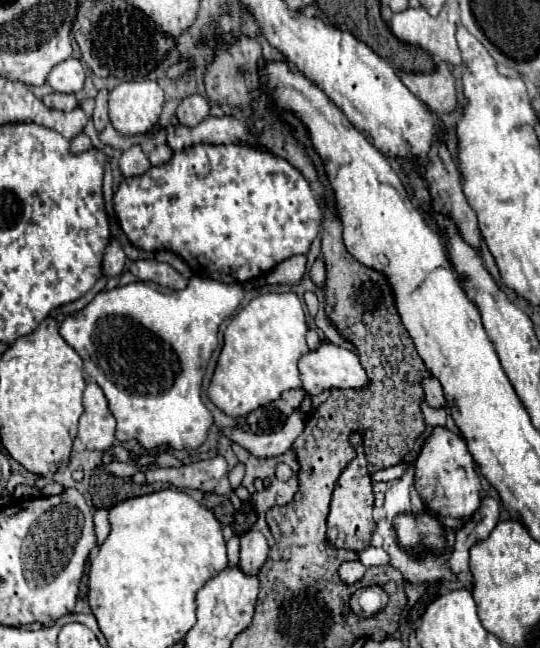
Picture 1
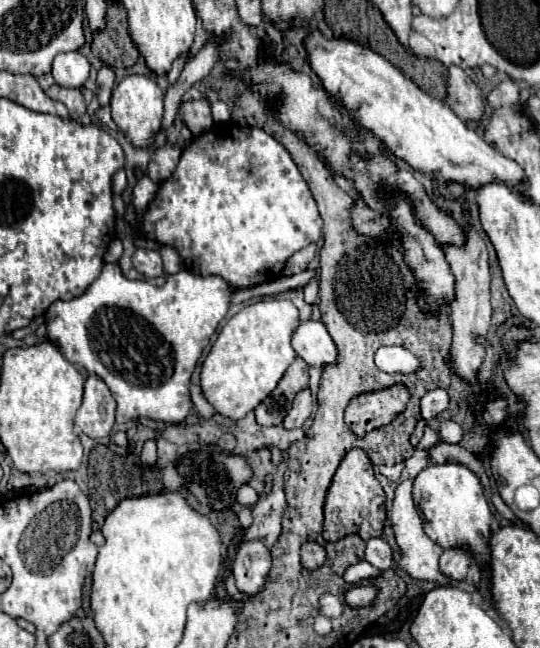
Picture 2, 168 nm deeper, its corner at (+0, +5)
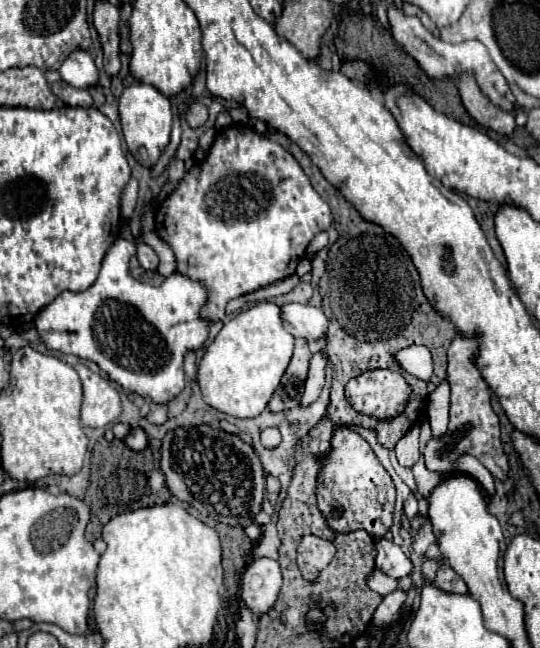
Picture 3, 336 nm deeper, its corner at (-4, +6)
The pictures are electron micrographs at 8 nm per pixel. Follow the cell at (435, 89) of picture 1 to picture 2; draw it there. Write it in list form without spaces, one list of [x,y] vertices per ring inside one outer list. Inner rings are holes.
[[[449,67],[445,105],[451,107],[451,111],[455,111],[455,115],[459,115],[463,121],[479,121],[483,117],[485,99],[479,87],[461,67]]]

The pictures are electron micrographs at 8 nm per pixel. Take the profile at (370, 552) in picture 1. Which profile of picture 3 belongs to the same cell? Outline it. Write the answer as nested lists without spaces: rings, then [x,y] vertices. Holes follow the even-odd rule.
[[[377,540],[377,568],[391,578],[403,578],[413,572],[413,562],[391,540]]]

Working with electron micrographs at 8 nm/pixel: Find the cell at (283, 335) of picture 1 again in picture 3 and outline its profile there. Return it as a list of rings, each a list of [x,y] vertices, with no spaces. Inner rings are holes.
[[[259,302],[229,320],[207,346],[197,370],[201,398],[215,410],[237,418],[259,416],[279,386],[291,354],[293,336],[281,324],[281,308],[273,302]]]

